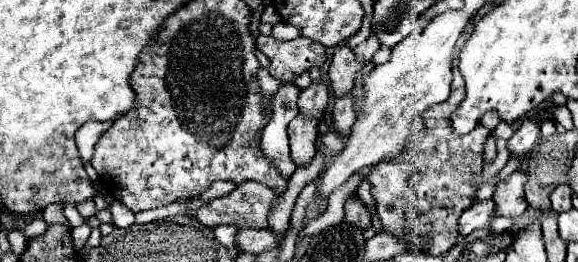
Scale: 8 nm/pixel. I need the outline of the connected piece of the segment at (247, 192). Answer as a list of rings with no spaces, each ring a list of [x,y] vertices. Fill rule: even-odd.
[[[240,183],[230,195],[202,203],[192,217],[204,227],[240,225],[250,229],[268,227],[268,211],[276,193],[262,183]]]

